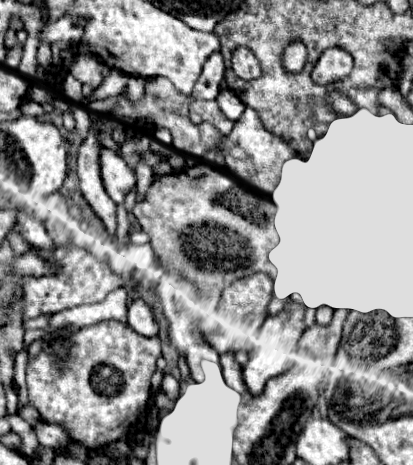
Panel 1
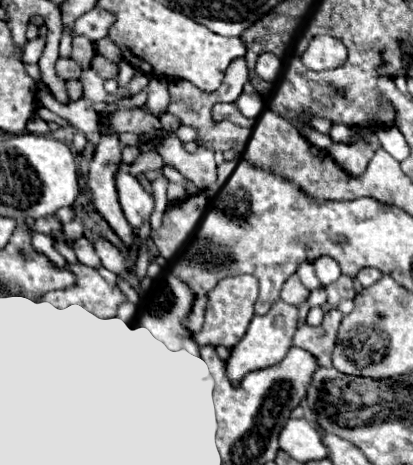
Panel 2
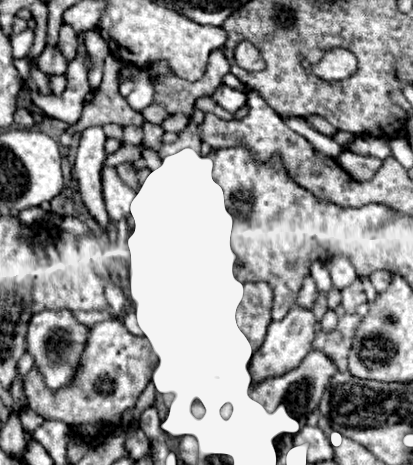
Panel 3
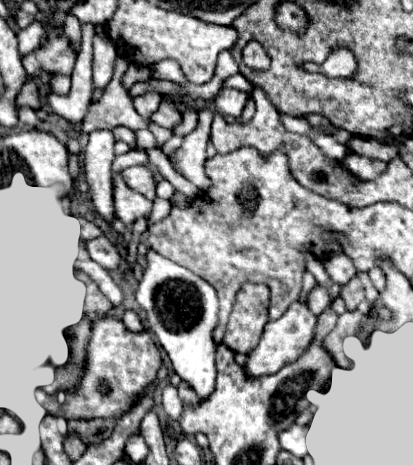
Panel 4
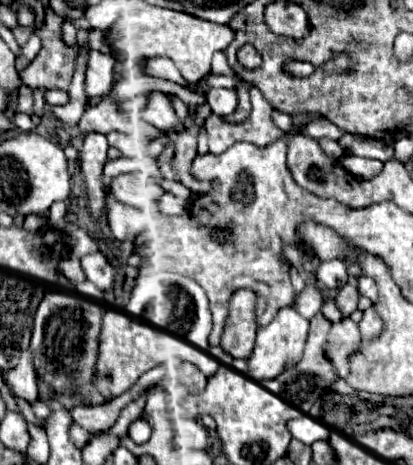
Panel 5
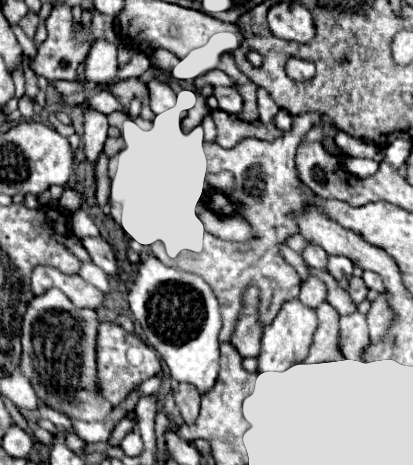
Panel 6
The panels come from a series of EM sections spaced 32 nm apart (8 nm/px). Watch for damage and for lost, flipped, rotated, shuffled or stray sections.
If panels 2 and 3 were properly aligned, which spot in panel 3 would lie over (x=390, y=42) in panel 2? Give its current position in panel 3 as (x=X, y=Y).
(x=399, y=51)

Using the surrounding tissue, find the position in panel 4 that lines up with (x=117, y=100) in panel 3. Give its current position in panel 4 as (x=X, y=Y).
(x=124, y=103)

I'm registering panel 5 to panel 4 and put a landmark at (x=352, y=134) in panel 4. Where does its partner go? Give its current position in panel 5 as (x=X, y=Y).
(x=350, y=133)

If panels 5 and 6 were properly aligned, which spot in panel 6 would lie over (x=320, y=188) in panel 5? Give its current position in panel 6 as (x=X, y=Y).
(x=322, y=188)

